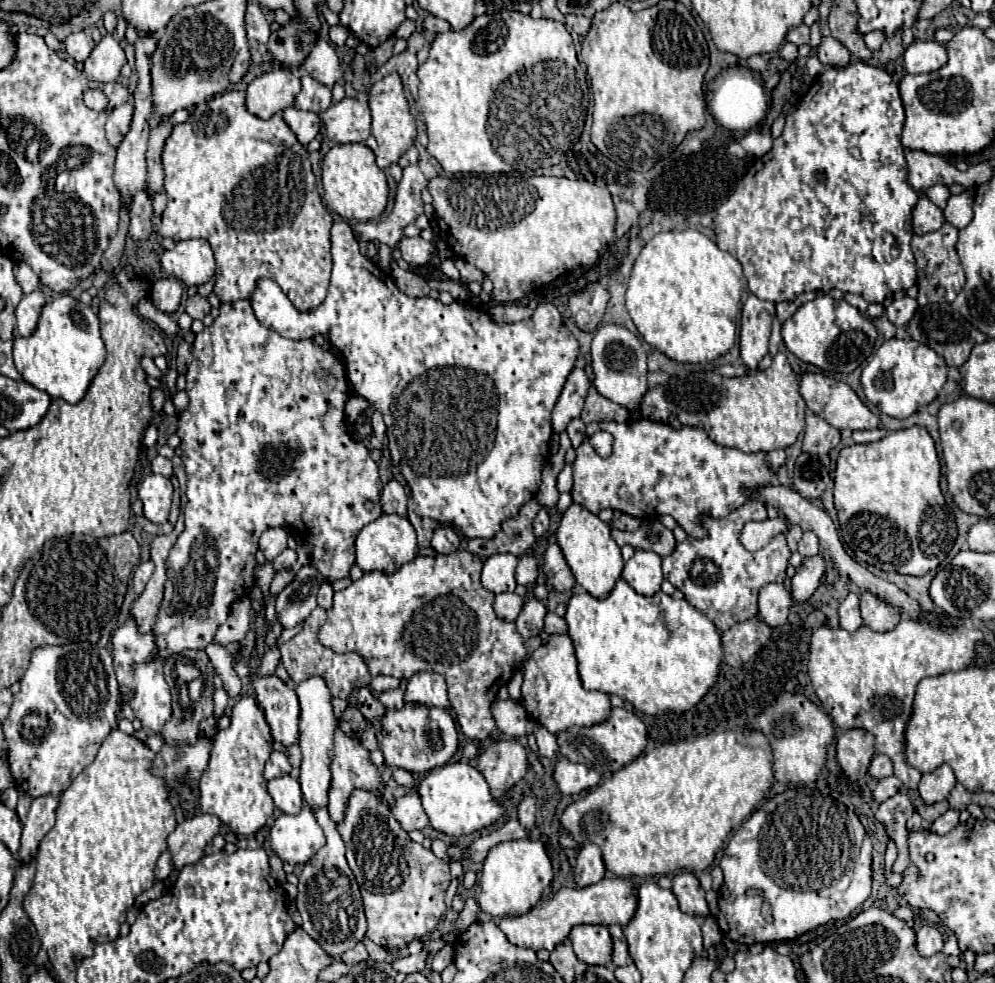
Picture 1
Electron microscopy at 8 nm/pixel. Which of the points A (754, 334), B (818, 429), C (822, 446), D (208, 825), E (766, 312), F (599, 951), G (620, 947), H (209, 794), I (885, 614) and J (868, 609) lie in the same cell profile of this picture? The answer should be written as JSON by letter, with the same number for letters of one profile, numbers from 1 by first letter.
{"A":1,"B":2,"C":2,"D":3,"E":1,"F":4,"G":5,"H":6,"I":7,"J":7}

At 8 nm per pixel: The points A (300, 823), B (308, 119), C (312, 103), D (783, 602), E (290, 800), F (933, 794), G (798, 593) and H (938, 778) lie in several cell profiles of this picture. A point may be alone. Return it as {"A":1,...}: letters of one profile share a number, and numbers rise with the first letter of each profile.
{"A":1,"B":2,"C":3,"D":4,"E":5,"F":6,"G":7,"H":6}

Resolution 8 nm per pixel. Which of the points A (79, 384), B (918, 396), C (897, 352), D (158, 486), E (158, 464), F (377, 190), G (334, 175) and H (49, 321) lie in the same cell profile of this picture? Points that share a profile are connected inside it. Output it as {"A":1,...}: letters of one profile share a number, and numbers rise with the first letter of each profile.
{"A":1,"B":2,"C":2,"D":3,"E":4,"F":5,"G":5,"H":1}

